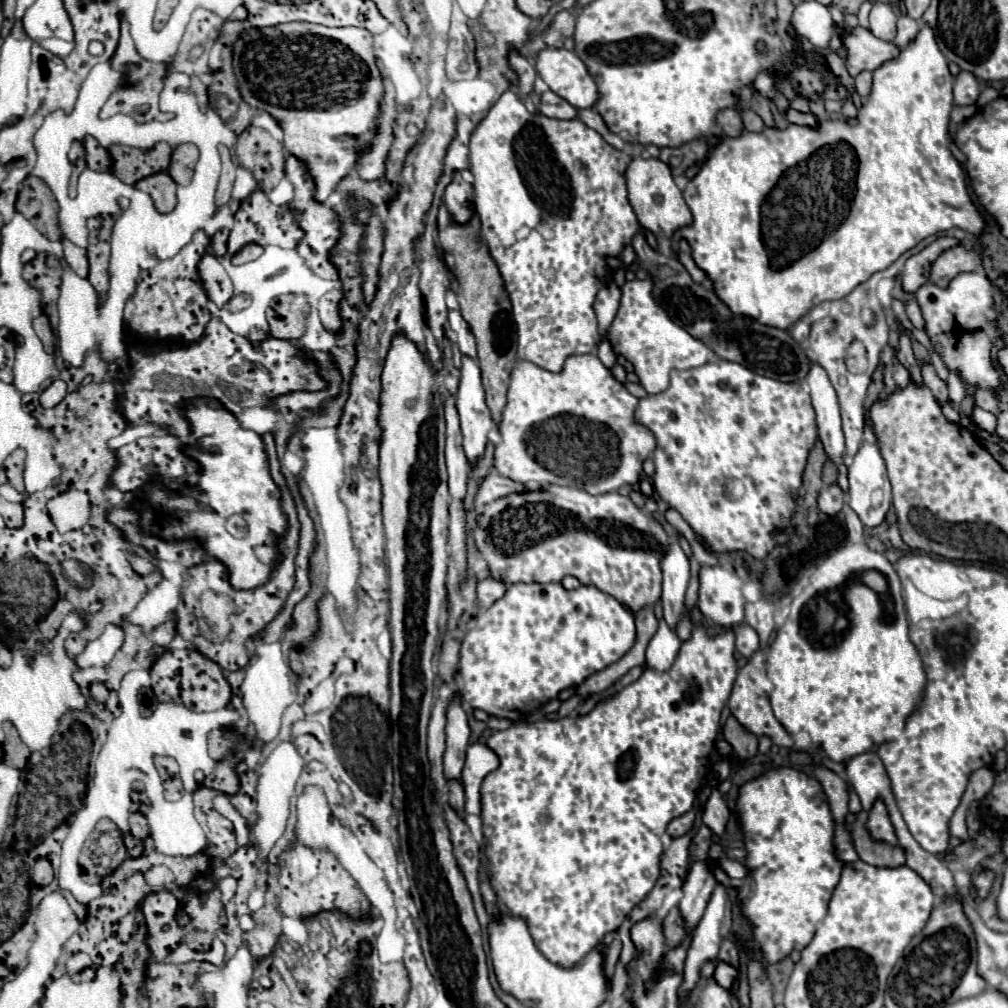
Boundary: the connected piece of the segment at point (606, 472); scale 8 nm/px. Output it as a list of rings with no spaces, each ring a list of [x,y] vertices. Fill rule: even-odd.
[[[570,355],[564,361],[560,373],[552,373],[544,367],[538,367],[530,361],[520,363],[510,377],[508,403],[502,411],[500,435],[502,441],[494,451],[494,467],[500,475],[522,483],[522,485],[568,485],[584,489],[592,495],[610,493],[622,485],[638,483],[642,463],[648,459],[656,447],[654,435],[634,421],[636,397],[612,375],[608,367],[596,357],[588,355]]]

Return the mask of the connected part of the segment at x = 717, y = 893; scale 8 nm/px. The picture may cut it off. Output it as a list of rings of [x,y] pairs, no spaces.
[[[718,885],[708,901],[708,907],[706,907],[706,913],[704,917],[700,919],[698,927],[694,929],[694,935],[692,935],[692,945],[690,945],[690,951],[688,951],[688,957],[686,957],[686,963],[684,963],[684,971],[682,971],[682,985],[680,985],[680,991],[692,991],[696,981],[700,979],[700,967],[704,965],[704,961],[708,959],[716,959],[718,957],[718,951],[720,951],[720,943],[724,941],[724,937],[728,937],[730,933],[730,927],[732,927],[732,903],[728,899],[728,893],[726,893],[726,887]]]

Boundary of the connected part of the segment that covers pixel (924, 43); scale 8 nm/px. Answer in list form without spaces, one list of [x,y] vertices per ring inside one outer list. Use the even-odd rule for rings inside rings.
[[[922,25],[918,35],[900,49],[898,57],[890,59],[888,63],[882,63],[874,71],[874,85],[864,99],[862,107],[858,109],[858,115],[854,119],[830,119],[830,121],[818,121],[816,127],[804,127],[804,125],[790,125],[786,129],[772,129],[764,127],[760,133],[742,131],[738,137],[722,137],[710,155],[700,165],[700,171],[688,181],[684,189],[684,199],[692,211],[692,223],[678,229],[676,233],[684,237],[692,247],[692,257],[700,269],[704,269],[712,281],[712,287],[716,295],[738,315],[746,315],[756,319],[758,323],[786,329],[792,323],[796,323],[802,315],[806,315],[812,307],[824,303],[824,301],[836,301],[846,297],[856,285],[864,283],[872,273],[886,269],[892,265],[902,253],[918,245],[922,239],[948,231],[952,227],[966,229],[974,235],[978,235],[984,229],[984,219],[970,201],[970,195],[966,193],[966,179],[960,163],[954,159],[952,151],[948,149],[948,123],[950,123],[950,111],[952,111],[952,83],[954,77],[948,71],[948,63],[942,55],[942,51],[936,45],[936,37],[932,27]],[[842,199],[852,199],[852,207],[848,209],[848,215],[842,215]]]

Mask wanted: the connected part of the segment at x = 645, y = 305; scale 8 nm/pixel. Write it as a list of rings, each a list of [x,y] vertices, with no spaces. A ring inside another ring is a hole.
[[[626,281],[622,287],[622,305],[608,329],[608,341],[614,353],[622,355],[634,365],[642,387],[648,393],[660,393],[668,387],[668,375],[672,369],[694,369],[712,361],[710,351],[702,341],[688,335],[682,327],[670,321],[666,311],[652,297],[652,281]]]

